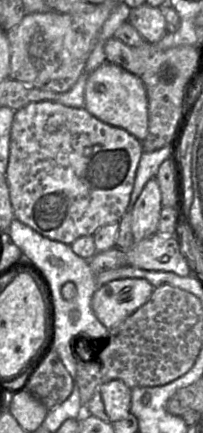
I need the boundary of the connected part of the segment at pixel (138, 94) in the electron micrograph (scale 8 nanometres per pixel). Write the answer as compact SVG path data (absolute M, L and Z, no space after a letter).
M106 61L88 77L85 87L86 110L103 121L122 128L137 138L145 140L148 134L148 98L142 80L118 65Z

